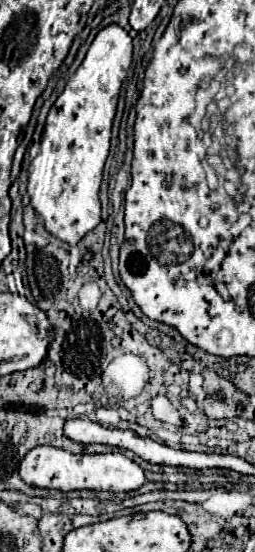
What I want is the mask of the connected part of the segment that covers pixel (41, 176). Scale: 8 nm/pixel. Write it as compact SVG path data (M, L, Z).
M111 24L103 28L95 36L83 64L69 78L65 90L61 92L61 96L55 100L55 104L49 110L43 140L41 140L41 150L29 166L27 192L31 196L31 206L35 208L39 218L43 218L45 228L63 242L77 244L87 232L91 232L101 222L99 188L101 188L101 178L103 178L103 166L109 154L109 146L111 146L111 124L113 124L121 84L131 66L131 54L133 54L131 36L121 26Z

